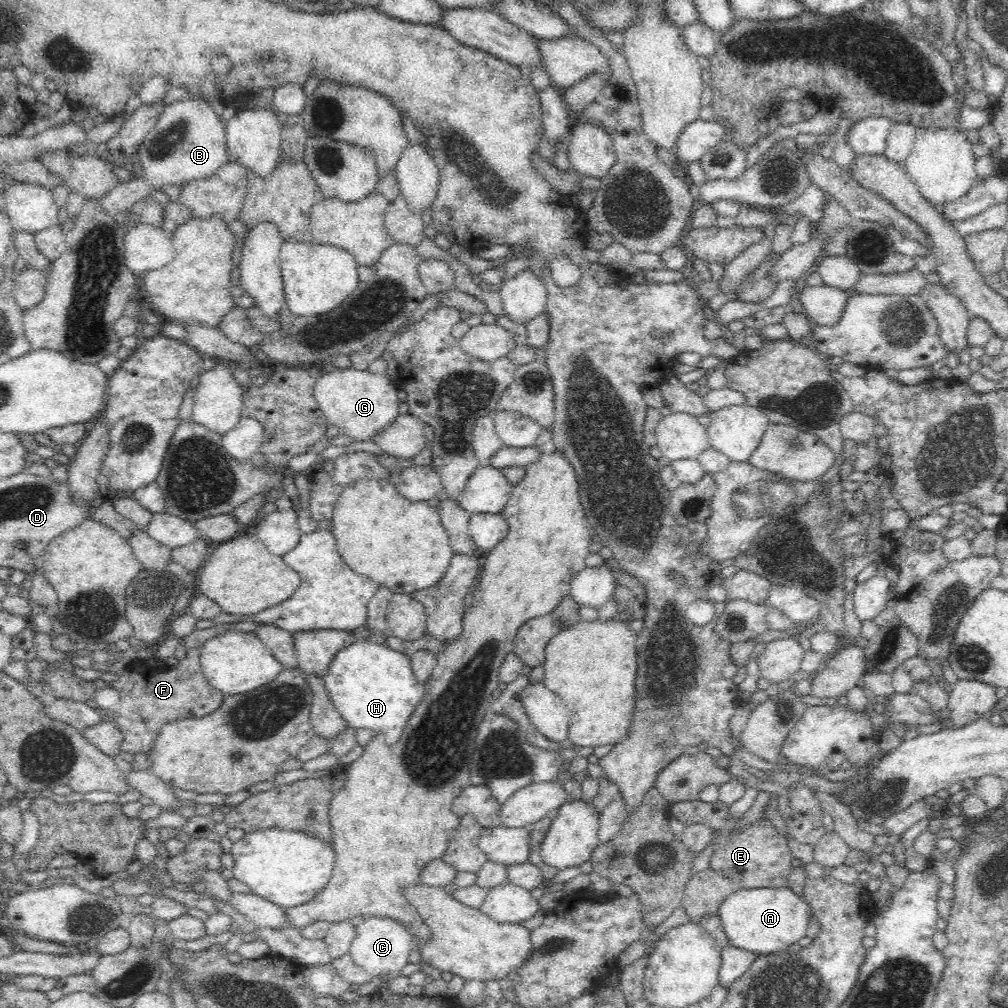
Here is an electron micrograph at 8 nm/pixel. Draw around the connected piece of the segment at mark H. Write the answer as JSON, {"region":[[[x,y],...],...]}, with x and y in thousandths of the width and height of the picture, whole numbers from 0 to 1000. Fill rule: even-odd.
{"region":[[[353,633],[353,636],[339,642],[332,649],[320,674],[329,698],[344,720],[351,724],[367,725],[371,730],[378,728],[386,740],[397,736],[405,713],[408,713],[422,688],[422,681],[413,675],[409,667],[408,652],[390,645],[384,639],[369,638],[359,633]]]}

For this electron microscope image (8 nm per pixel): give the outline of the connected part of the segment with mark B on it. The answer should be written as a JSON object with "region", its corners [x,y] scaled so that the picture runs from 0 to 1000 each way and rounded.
{"region":[[[200,98],[173,100],[165,104],[153,127],[147,131],[138,145],[135,157],[141,163],[144,173],[129,179],[127,182],[117,182],[109,190],[95,197],[96,202],[109,214],[129,207],[138,198],[149,195],[151,188],[161,188],[168,183],[180,183],[203,178],[226,159],[224,154],[223,122],[212,108]]]}

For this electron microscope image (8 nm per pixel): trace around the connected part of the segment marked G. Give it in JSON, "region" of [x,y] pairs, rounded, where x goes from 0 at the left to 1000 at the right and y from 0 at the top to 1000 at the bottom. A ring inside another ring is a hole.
{"region":[[[332,362],[331,367],[318,371],[313,377],[312,396],[317,402],[325,423],[335,424],[337,432],[349,436],[349,438],[370,438],[370,435],[397,412],[393,382],[384,372],[369,370],[364,366],[338,366]]]}

